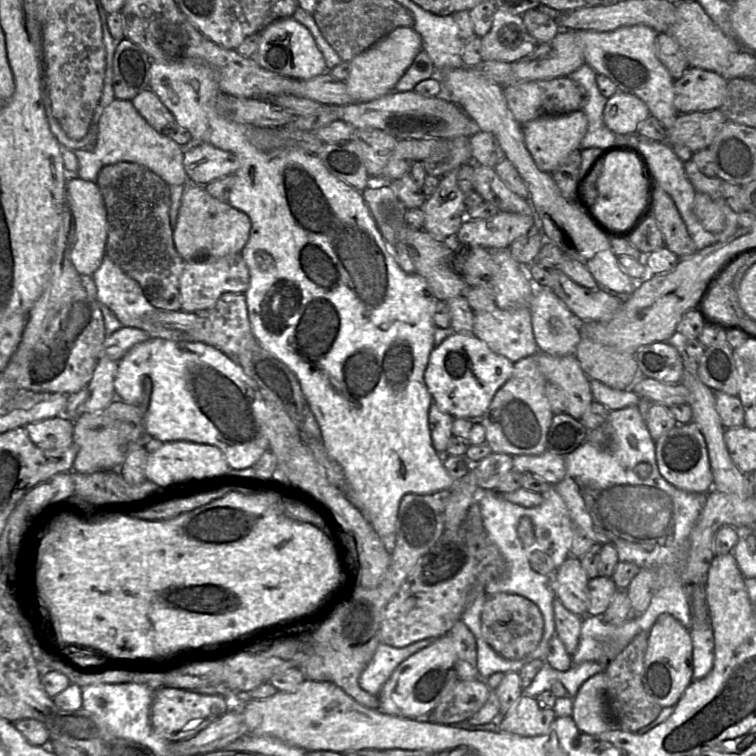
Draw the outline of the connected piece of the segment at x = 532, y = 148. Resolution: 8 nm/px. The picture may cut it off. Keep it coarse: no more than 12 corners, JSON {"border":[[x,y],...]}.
{"border":[[582,110],[521,126],[536,166],[552,173],[581,149]]}

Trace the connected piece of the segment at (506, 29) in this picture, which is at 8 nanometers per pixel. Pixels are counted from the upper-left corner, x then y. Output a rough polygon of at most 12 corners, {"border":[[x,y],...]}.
{"border":[[496,9],[482,61],[509,63],[538,45],[520,15]]}

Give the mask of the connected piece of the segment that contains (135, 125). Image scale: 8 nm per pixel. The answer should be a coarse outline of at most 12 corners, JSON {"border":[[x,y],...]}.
{"border":[[115,98],[98,122],[103,165],[143,165],[169,186],[188,182],[183,147]]}

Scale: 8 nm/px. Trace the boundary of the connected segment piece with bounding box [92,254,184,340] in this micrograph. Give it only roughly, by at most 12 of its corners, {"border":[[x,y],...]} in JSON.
{"border":[[106,254],[92,276],[97,300],[122,326],[176,340],[153,320],[159,309]]}

